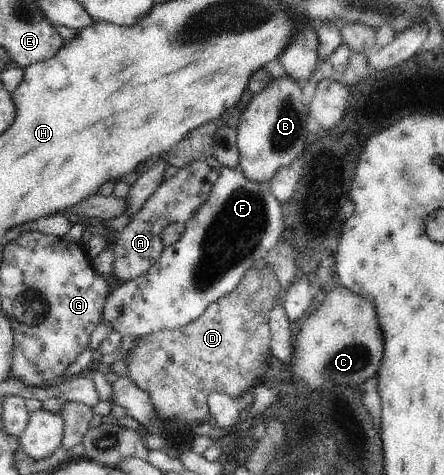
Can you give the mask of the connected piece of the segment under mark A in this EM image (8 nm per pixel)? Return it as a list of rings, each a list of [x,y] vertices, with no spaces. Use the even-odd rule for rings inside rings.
[[[214,156],[195,161],[185,168],[179,169],[176,175],[164,180],[146,203],[135,213],[131,221],[120,233],[114,245],[115,260],[112,272],[116,279],[128,280],[144,275],[158,261],[164,248],[161,238],[162,230],[173,223],[186,223],[208,199],[214,182],[218,177],[220,160]]]

